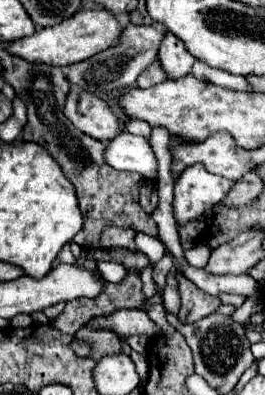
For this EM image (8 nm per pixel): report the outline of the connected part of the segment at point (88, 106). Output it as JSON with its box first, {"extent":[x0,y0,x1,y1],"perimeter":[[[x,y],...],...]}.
{"extent":[65,87,119,143],"perimeter":[[[71,87],[65,99],[65,117],[81,129],[81,133],[105,143],[115,137],[119,129],[119,119],[111,113],[109,105],[97,95]]]}

